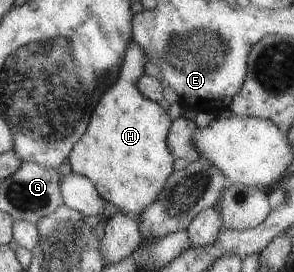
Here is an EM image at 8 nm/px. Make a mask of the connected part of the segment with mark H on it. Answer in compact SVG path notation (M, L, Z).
M132 40L117 81L99 98L87 131L68 157L72 172L91 180L104 200L117 205L121 214L137 217L157 201L167 177L174 172L176 159L167 149L167 133L172 123L168 110L143 97L137 89L147 59L145 49Z

